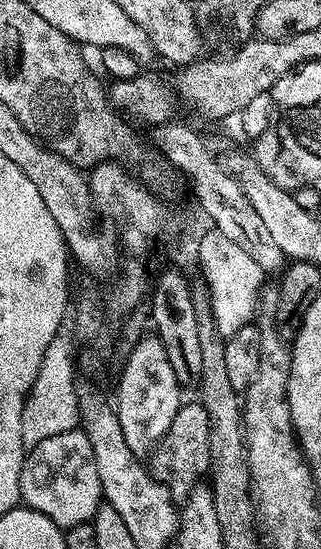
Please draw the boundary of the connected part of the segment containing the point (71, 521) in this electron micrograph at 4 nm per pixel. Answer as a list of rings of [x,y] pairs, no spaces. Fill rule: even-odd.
[[[85,428],[52,435],[52,439],[44,439],[35,449],[29,450],[20,471],[20,491],[21,500],[29,508],[48,515],[48,519],[52,519],[63,531],[73,525],[93,522],[104,498],[92,444]]]

